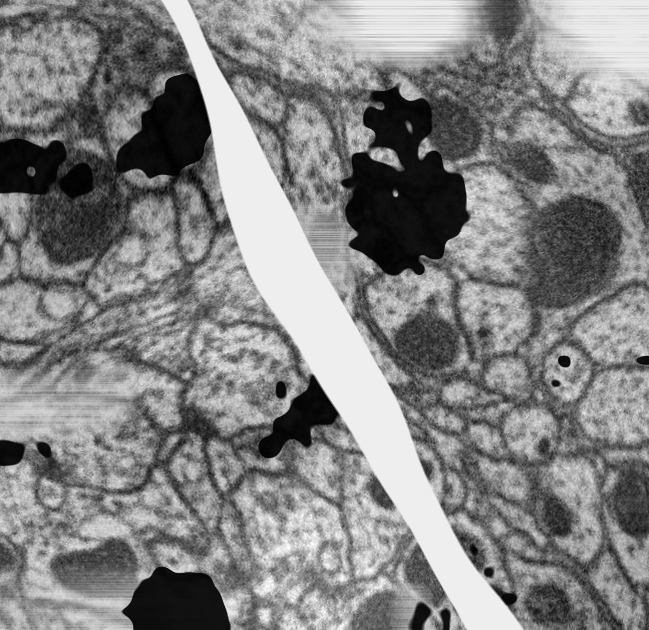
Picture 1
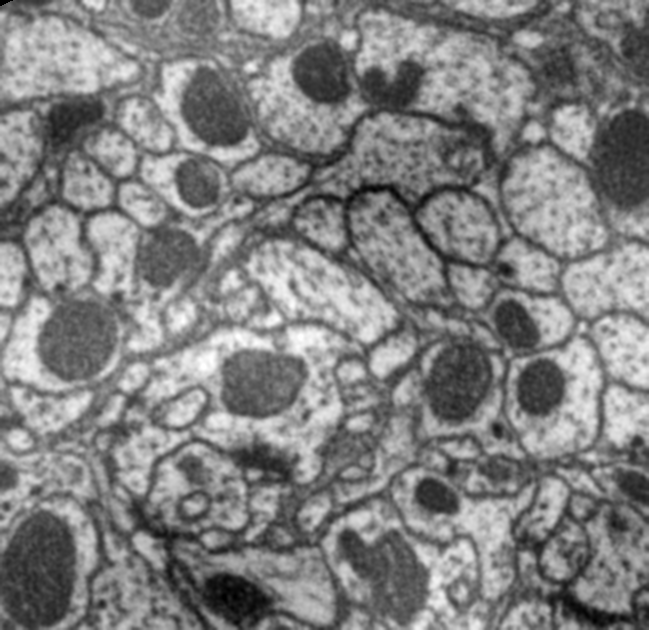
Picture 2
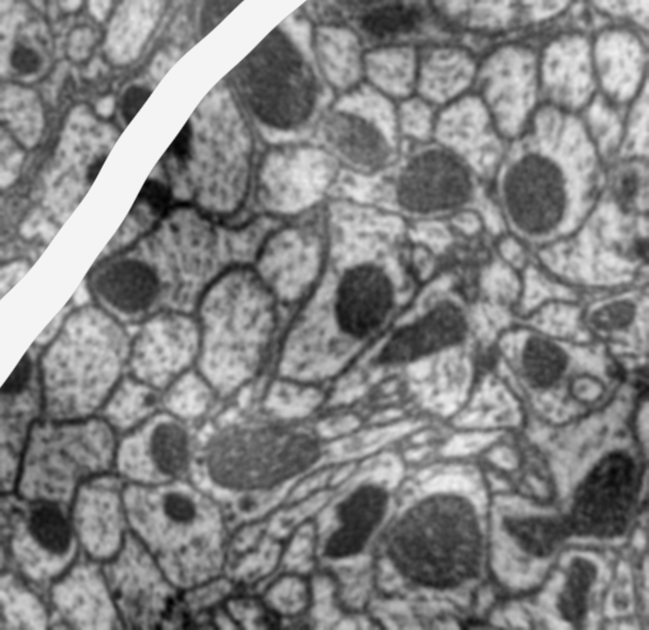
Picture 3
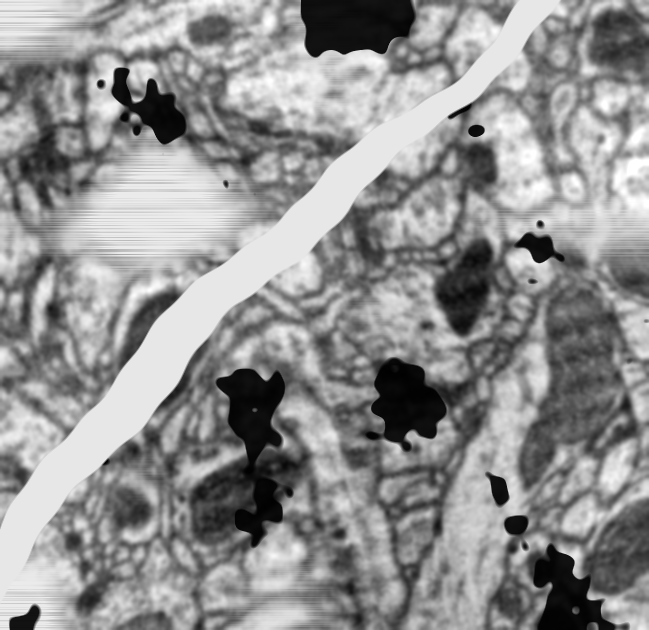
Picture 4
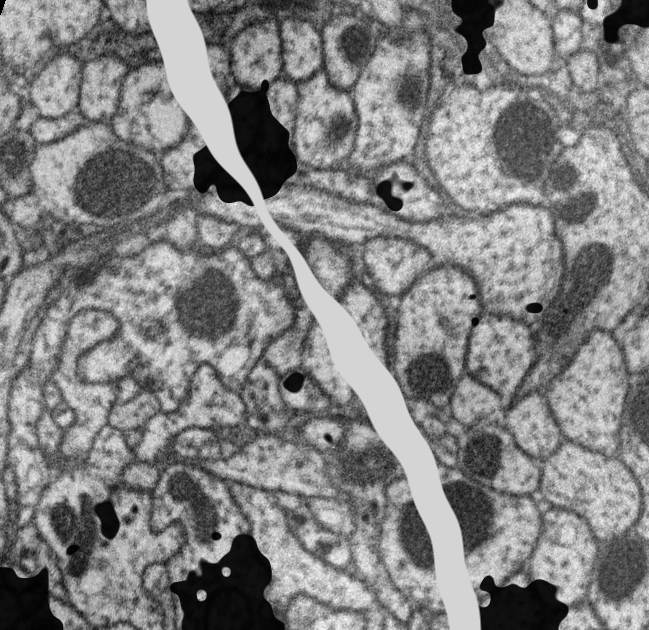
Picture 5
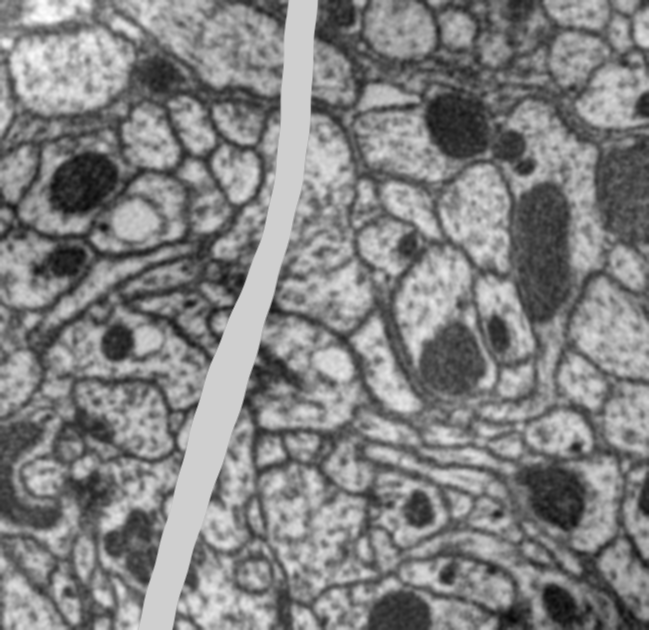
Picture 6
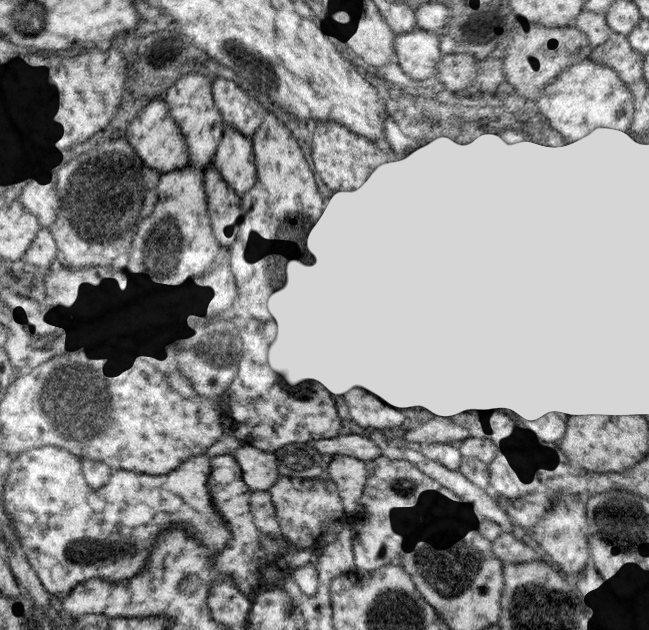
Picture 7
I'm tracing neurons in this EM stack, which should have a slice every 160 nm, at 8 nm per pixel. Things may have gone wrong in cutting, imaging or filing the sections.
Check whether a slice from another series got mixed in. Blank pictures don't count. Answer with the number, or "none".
4

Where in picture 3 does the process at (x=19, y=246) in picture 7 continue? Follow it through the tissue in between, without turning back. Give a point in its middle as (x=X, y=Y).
(x=621, y=64)

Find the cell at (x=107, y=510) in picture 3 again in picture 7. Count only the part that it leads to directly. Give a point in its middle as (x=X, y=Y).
(x=623, y=529)

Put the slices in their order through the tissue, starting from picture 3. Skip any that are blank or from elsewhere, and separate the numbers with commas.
3, 2, 5, 6, 1, 7

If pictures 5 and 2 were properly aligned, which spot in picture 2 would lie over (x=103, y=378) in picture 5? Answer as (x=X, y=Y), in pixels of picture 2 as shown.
(x=217, y=494)

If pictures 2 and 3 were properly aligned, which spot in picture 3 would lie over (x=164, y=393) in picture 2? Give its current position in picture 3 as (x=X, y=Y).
(x=512, y=287)

